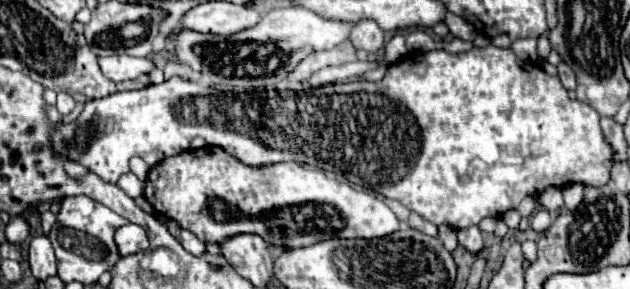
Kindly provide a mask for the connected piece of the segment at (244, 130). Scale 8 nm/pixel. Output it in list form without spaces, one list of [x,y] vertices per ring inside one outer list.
[[[486,46],[486,48],[472,48],[468,52],[460,52],[460,54],[450,54],[446,50],[430,50],[430,52],[414,52],[404,56],[400,62],[392,64],[386,72],[386,76],[378,82],[348,82],[348,84],[328,84],[328,86],[320,86],[320,88],[308,88],[308,90],[262,90],[262,92],[242,92],[242,94],[234,94],[234,92],[220,92],[216,88],[210,86],[200,86],[198,82],[190,82],[184,78],[170,78],[162,84],[150,84],[146,88],[140,90],[126,90],[126,92],[114,92],[106,98],[100,100],[90,100],[84,104],[82,114],[72,122],[72,124],[58,124],[54,134],[52,134],[52,144],[60,154],[70,156],[72,160],[76,160],[78,164],[82,164],[84,168],[96,172],[104,182],[118,182],[118,178],[126,172],[130,172],[130,158],[132,156],[140,156],[146,160],[148,166],[158,164],[160,160],[174,156],[178,152],[184,152],[190,148],[192,138],[202,136],[210,146],[220,146],[222,150],[226,150],[228,154],[232,154],[234,158],[238,158],[242,164],[246,166],[270,166],[270,164],[278,164],[278,162],[302,162],[302,164],[312,164],[318,166],[326,172],[334,172],[334,174],[342,174],[348,182],[370,188],[386,198],[394,198],[398,202],[402,202],[406,208],[414,210],[416,214],[420,214],[422,218],[434,222],[436,226],[446,224],[452,226],[454,230],[460,228],[468,228],[478,224],[482,218],[488,216],[498,216],[504,214],[508,210],[516,210],[518,204],[526,198],[538,198],[546,188],[556,186],[568,186],[568,184],[584,184],[584,186],[604,186],[610,180],[610,158],[614,158],[614,150],[610,150],[610,146],[606,146],[606,138],[602,138],[602,128],[600,128],[600,114],[592,108],[586,106],[580,100],[570,100],[566,88],[562,86],[558,76],[550,76],[546,74],[540,66],[532,66],[526,64],[524,70],[524,62],[508,48],[496,48],[496,46]]]

